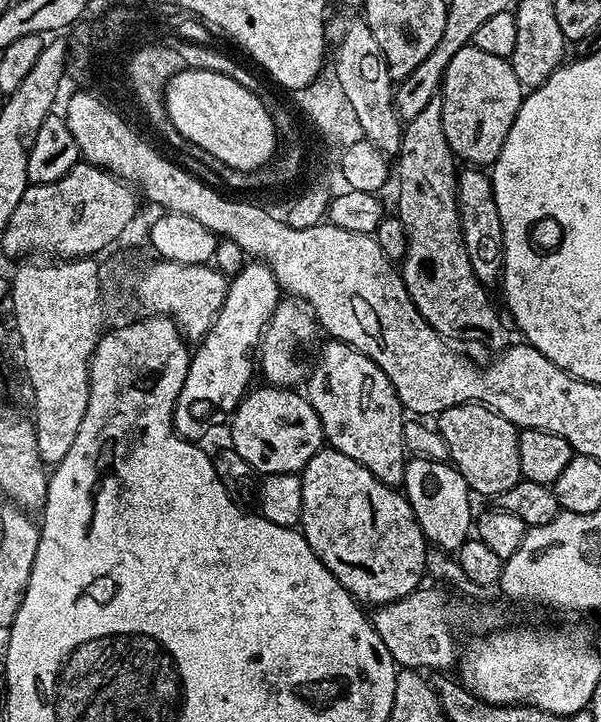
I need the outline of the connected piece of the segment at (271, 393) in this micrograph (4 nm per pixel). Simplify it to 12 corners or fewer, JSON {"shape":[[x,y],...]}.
{"shape":[[253,387],[231,447],[260,474],[304,471],[325,447],[307,395]]}

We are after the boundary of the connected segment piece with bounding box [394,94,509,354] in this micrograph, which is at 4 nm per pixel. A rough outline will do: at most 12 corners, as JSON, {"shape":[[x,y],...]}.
{"shape":[[442,95],[403,125],[404,285],[456,346],[509,343],[466,258]]}

